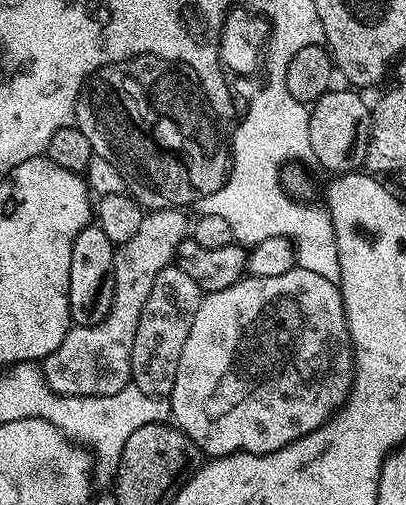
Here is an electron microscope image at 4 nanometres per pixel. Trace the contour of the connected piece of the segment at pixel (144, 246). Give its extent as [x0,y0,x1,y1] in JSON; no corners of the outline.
[42,209,190,397]

